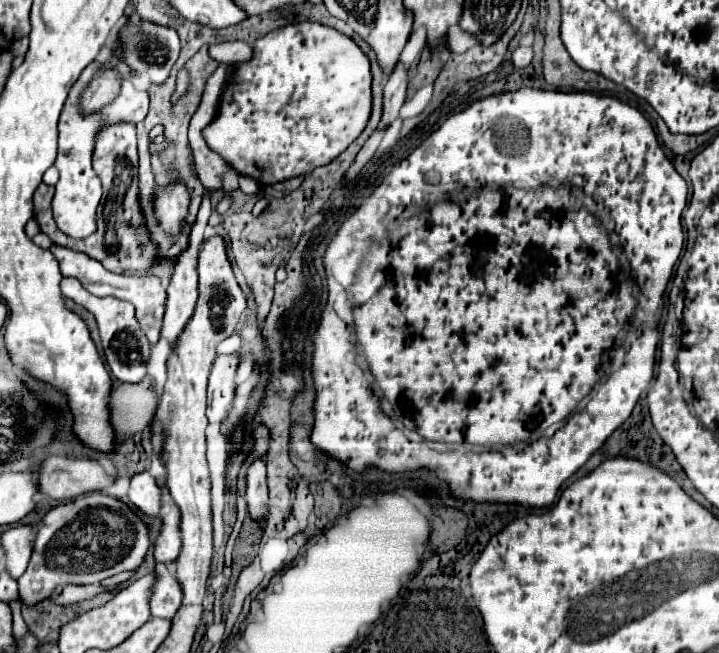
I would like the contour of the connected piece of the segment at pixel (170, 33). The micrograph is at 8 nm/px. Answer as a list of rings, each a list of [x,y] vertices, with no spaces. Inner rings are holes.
[[[122,21],[116,31],[116,43],[118,43],[118,57],[124,67],[128,67],[134,75],[146,75],[152,83],[162,85],[170,77],[170,69],[178,61],[180,55],[180,37],[176,29],[164,27],[152,21]]]

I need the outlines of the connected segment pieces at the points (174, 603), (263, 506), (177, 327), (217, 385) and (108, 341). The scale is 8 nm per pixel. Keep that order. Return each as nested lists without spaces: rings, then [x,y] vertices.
[[[156,563],[155,571],[160,577],[158,577],[158,583],[154,589],[154,597],[150,599],[152,617],[172,619],[176,615],[176,611],[180,609],[182,589],[180,589],[176,577],[172,575],[172,571],[168,571],[168,567],[164,563]]]
[[[260,459],[248,467],[246,497],[252,521],[264,523],[268,519],[268,485],[266,485],[266,463]]]
[[[204,197],[204,203],[201,203],[200,211],[198,211],[198,219],[194,223],[189,235],[189,244],[176,259],[176,267],[174,273],[170,277],[168,283],[168,301],[166,301],[166,315],[164,315],[164,325],[162,325],[162,335],[174,345],[176,335],[180,335],[184,323],[192,317],[192,311],[196,307],[198,300],[198,273],[197,273],[197,255],[200,251],[200,245],[204,241],[204,229],[208,225],[208,217],[210,217],[210,199]]]
[[[238,353],[220,355],[214,361],[210,381],[208,381],[208,409],[206,409],[210,423],[220,425],[228,415],[228,409],[236,395],[234,377],[236,377],[238,363],[240,363]]]
[[[62,279],[60,283],[60,289],[62,289],[62,295],[72,299],[74,303],[86,307],[98,321],[98,329],[100,329],[100,339],[102,339],[102,347],[104,347],[104,355],[106,355],[106,361],[108,361],[108,367],[112,371],[112,375],[120,381],[126,381],[126,383],[138,383],[142,381],[148,371],[146,371],[146,359],[150,355],[150,341],[148,337],[144,335],[138,319],[136,319],[136,311],[132,307],[132,303],[128,301],[120,301],[116,297],[94,297],[90,295],[78,279]]]

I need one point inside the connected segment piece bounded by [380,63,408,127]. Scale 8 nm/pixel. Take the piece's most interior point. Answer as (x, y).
(395, 91)

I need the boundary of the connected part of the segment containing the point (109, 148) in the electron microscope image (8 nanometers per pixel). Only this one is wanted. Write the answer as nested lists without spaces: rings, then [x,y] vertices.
[[[112,125],[100,131],[100,139],[96,141],[94,151],[94,169],[102,181],[102,201],[96,213],[98,229],[94,235],[86,239],[72,239],[64,235],[52,217],[52,197],[54,187],[42,183],[34,193],[34,219],[40,229],[52,239],[52,243],[68,247],[72,251],[82,251],[92,259],[100,261],[112,273],[126,271],[144,271],[156,261],[156,249],[148,239],[148,231],[144,229],[144,219],[138,207],[138,155],[136,155],[136,127],[134,125]]]

